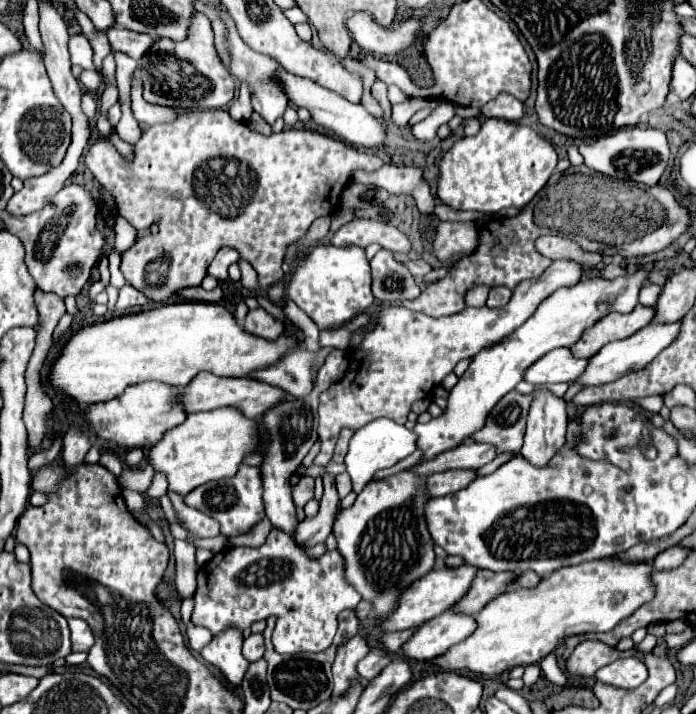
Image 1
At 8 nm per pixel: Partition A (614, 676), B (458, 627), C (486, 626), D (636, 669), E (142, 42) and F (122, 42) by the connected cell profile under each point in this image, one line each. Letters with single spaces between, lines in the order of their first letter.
A D
B
C
E F

